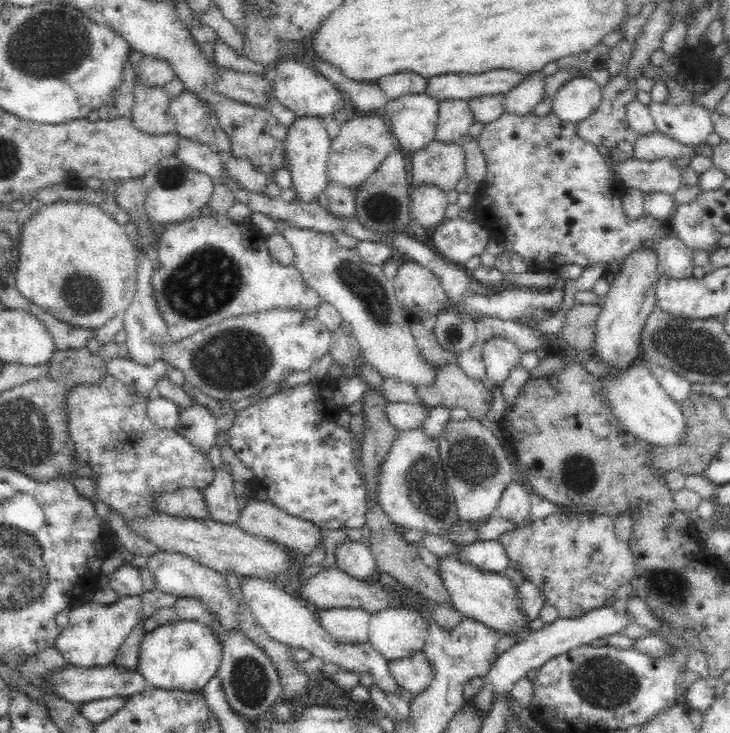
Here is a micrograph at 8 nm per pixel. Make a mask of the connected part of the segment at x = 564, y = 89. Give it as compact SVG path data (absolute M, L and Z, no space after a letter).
M577 76L560 87L552 97L552 112L562 120L580 122L600 106L602 87L594 80Z

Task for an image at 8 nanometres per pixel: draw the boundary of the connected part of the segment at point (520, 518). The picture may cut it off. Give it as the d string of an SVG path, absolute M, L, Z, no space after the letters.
M513 481L506 490L503 491L502 499L496 509L497 515L516 527L528 525L531 520L532 497L526 488Z

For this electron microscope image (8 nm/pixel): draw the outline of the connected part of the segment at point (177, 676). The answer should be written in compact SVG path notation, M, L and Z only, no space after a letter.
M179 620L154 628L152 632L145 632L139 642L137 671L146 679L148 686L166 690L200 691L219 669L222 658L223 645L214 635L210 624L192 620Z

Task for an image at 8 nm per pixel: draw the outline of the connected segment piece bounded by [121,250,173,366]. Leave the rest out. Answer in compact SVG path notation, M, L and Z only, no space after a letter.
M138 250L138 270L137 270L137 282L135 293L130 303L130 306L122 314L123 328L126 330L127 348L129 350L129 356L134 362L144 366L152 366L155 364L156 359L160 359L162 356L162 350L172 344L173 340L170 338L170 333L156 305L156 297L154 297L154 289L152 289L152 276L154 268L152 262L146 255L146 252Z

